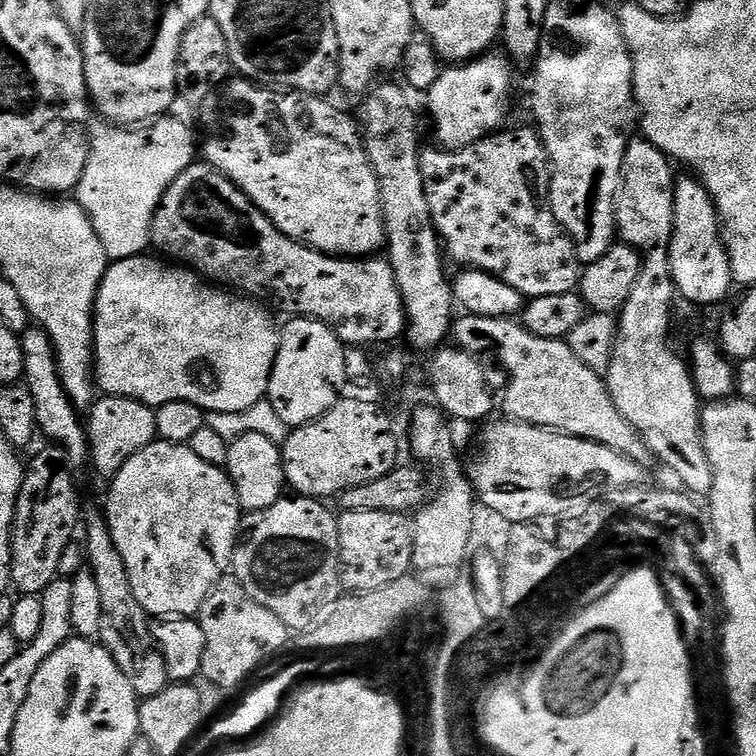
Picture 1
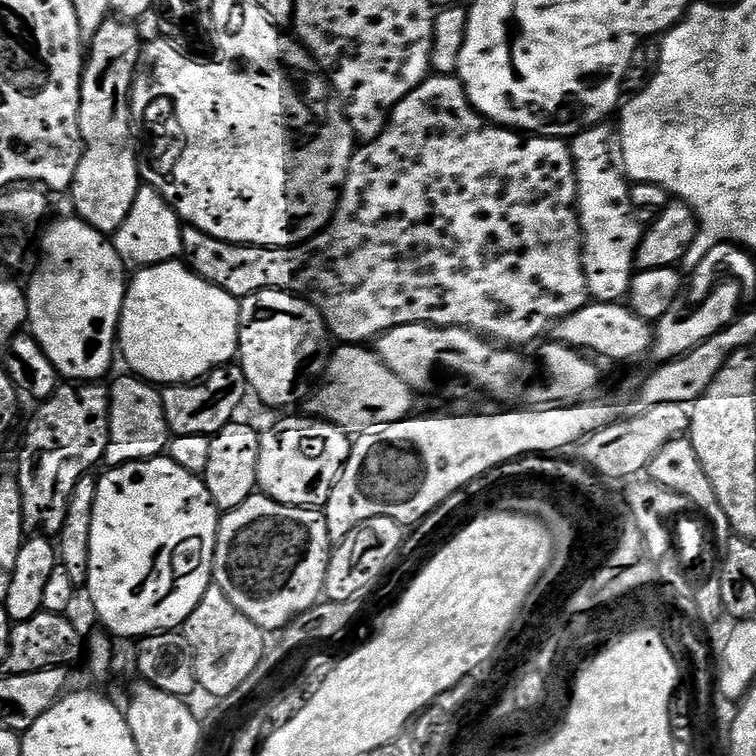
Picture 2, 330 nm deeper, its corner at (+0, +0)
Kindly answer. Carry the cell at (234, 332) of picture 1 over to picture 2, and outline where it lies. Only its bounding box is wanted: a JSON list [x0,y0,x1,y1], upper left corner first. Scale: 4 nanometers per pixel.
[118,259,240,386]

